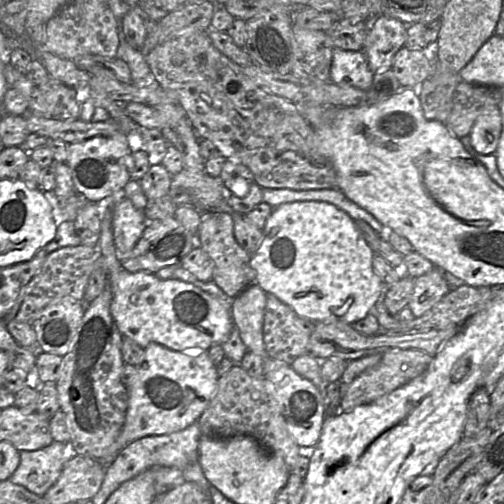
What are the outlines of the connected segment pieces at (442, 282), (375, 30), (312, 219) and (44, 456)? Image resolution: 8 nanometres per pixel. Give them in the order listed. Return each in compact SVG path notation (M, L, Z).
M438 268L415 278L413 293L408 302L415 317L421 317L436 305L451 289L445 272Z
M379 16L370 24L363 52L374 74L391 69L395 54L405 46L408 25Z
M295 201L283 203L273 209L263 229L259 248L252 255L251 266L255 270L255 283L266 293L275 295L280 301L290 306L299 316L312 321L345 322L351 325L372 312L375 304L382 298L384 293L384 283L373 268L373 256L373 250L357 229L355 221L346 212L324 201Z
M53 441L39 450L21 451L19 466L10 480L43 497L60 477L66 462L75 455L70 442Z

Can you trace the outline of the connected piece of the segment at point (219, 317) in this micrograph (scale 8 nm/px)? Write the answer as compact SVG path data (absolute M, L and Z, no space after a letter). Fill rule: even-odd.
M123 189L95 203L97 215L101 220L101 234L97 250L101 252L107 268L108 285L112 291L110 312L120 333L131 338L143 348L152 342L174 351L208 350L213 345L222 345L227 341L235 327L231 315L231 304L221 301L193 284L173 277L162 280L151 272L139 271L131 273L121 266L120 261L117 259L113 239L112 210L124 197Z

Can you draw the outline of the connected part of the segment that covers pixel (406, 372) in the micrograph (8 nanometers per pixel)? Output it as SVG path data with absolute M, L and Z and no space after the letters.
M394 349L382 354L380 362L361 373L349 385L341 398L340 411L349 411L356 406L369 404L422 375L430 366L434 356L415 349Z

